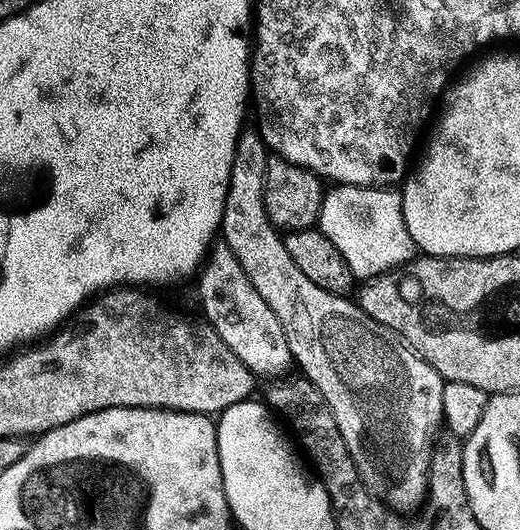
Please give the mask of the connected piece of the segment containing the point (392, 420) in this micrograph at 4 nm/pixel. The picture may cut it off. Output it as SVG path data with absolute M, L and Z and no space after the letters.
M243 129L238 134L230 182L226 184L226 204L222 214L221 238L236 253L236 261L244 269L248 281L268 301L272 313L280 321L286 334L290 358L301 374L320 389L324 401L330 406L334 422L343 430L342 436L354 467L363 483L395 513L414 513L427 498L430 486L430 458L443 426L443 377L416 352L405 345L394 347L395 340L387 337L377 326L368 322L361 306L354 307L346 297L336 297L320 284L310 281L285 249L283 236L270 222L262 200L264 173L268 148L257 129Z

